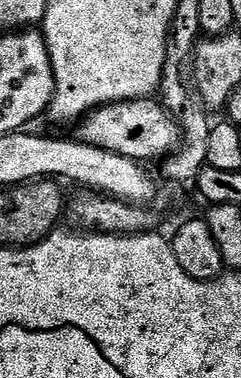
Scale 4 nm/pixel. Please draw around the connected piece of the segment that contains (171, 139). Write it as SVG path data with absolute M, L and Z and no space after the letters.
M156 99L143 101L119 101L94 109L79 122L79 140L118 155L126 155L141 163L159 162L176 152L182 141L182 134L176 120L171 117Z

